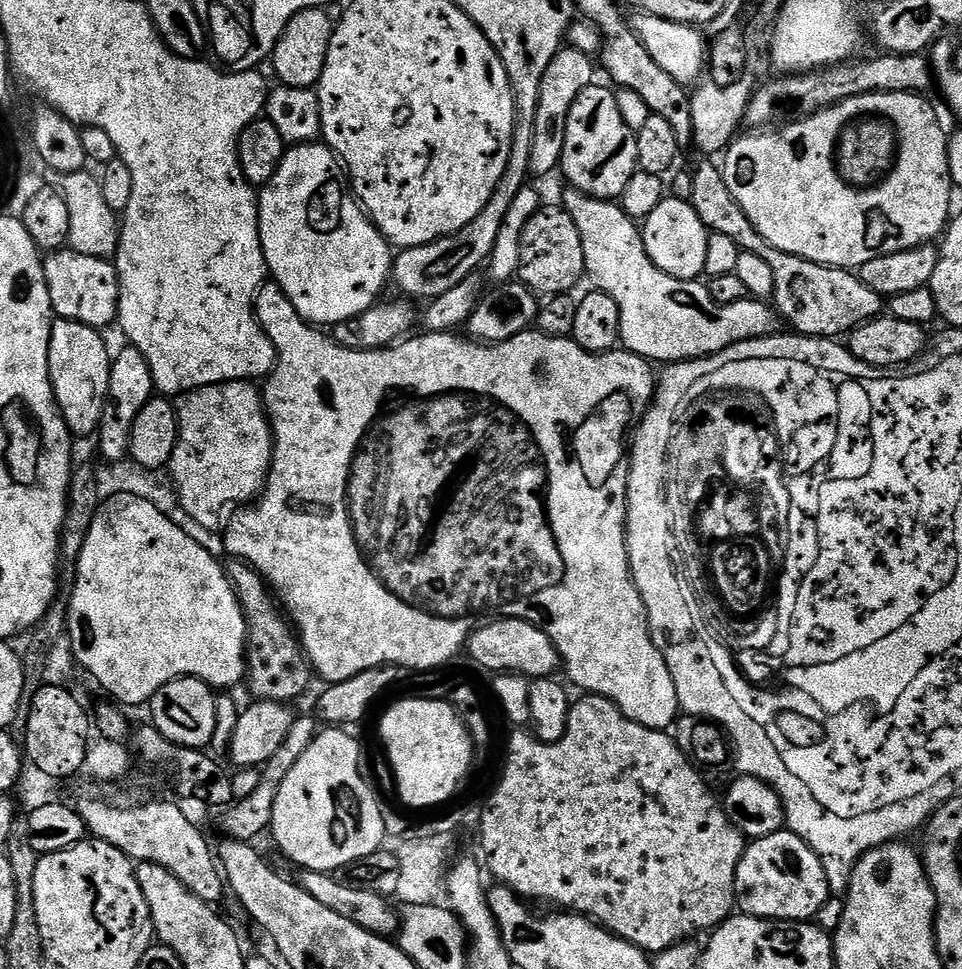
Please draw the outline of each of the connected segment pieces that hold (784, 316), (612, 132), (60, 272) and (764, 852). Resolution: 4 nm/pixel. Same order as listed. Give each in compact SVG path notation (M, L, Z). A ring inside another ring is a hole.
M701 159L701 164L696 169L691 169L693 180L693 196L691 203L708 227L709 232L726 234L731 238L741 252L758 254L765 262L770 262L770 270L774 270L774 290L770 300L781 321L788 324L793 333L801 336L819 336L821 338L840 338L852 332L860 324L874 320L886 308L885 297L880 296L870 286L861 282L855 271L847 268L831 268L818 262L810 262L801 256L786 254L786 250L772 248L762 234L758 234L756 227L746 218L742 206L730 194L724 181L724 173L716 168L711 159ZM841 335L841 336L840 336Z
M593 82L578 94L574 106L570 106L559 171L564 172L567 183L582 194L615 201L626 190L626 182L638 171L638 142L618 110L616 92L608 88L599 88L599 83Z
M67 246L59 251L49 251L43 257L46 286L50 290L50 302L53 313L59 319L73 320L97 330L104 330L108 323L117 319L120 310L120 279L112 260L94 258L90 254L78 254Z
M781 830L751 841L738 862L736 902L743 915L759 916L761 920L808 922L816 917L829 895L826 870L822 870L818 854L793 832Z

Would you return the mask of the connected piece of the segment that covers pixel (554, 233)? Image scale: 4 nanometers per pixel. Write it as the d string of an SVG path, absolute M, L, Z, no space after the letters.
M541 206L534 218L526 222L526 230L522 230L519 283L525 284L537 297L547 298L571 293L572 287L580 279L583 281L585 276L582 238L578 238L578 226L574 226L574 218L570 218L563 206Z

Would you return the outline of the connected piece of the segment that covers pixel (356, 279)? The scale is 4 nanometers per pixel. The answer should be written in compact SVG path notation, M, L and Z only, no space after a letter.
M313 142L310 144L294 144L285 151L282 162L278 162L278 170L274 170L274 178L259 189L258 199L260 201L260 241L264 251L264 261L268 263L268 271L271 279L290 298L294 310L302 319L308 321L313 326L335 326L337 324L348 324L364 315L373 304L381 299L380 291L384 284L389 283L390 273L392 271L392 261L394 259L393 249L390 247L384 235L377 230L375 224L366 215L363 207L358 203L355 195L350 191L346 183L346 173L336 158L336 153L323 142Z

